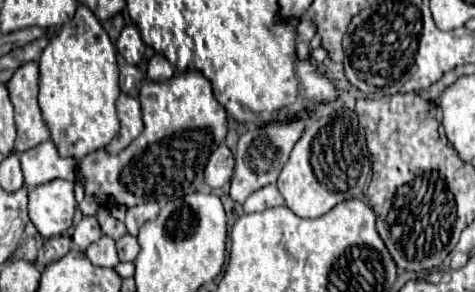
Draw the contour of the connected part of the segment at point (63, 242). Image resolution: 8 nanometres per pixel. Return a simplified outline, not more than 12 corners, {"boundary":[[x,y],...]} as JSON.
{"boundary":[[49,238],[35,262],[41,268],[69,252],[71,238]]}

